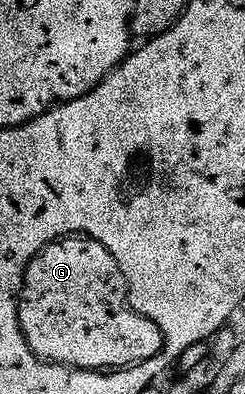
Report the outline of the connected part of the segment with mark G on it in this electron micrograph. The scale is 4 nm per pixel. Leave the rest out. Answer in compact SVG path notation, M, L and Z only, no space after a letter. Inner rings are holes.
M76 234L54 241L30 261L29 266L26 268L26 273L23 276L22 286L19 289L18 321L21 324L22 333L25 334L26 341L33 350L35 357L39 359L50 357L51 359L63 360L67 363L81 366L107 364L110 369L119 369L125 363L129 363L132 360L152 358L152 355L158 351L158 346L161 343L159 339L159 325L146 321L140 314L136 314L133 307L130 307L127 282L125 282L122 270L120 270L120 266L116 262L115 256L98 240Z

